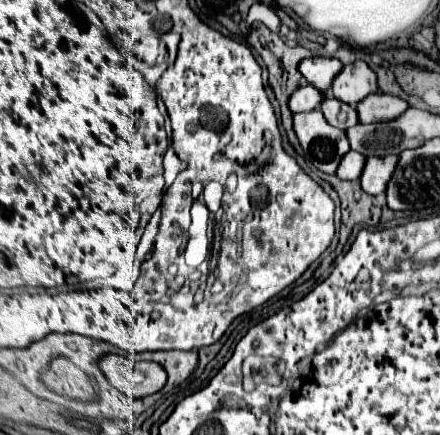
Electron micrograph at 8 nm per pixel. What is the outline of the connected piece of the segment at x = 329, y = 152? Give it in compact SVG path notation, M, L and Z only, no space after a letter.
M320 109L294 115L294 131L300 139L304 155L324 173L336 173L342 157L350 151L346 131L332 127Z

